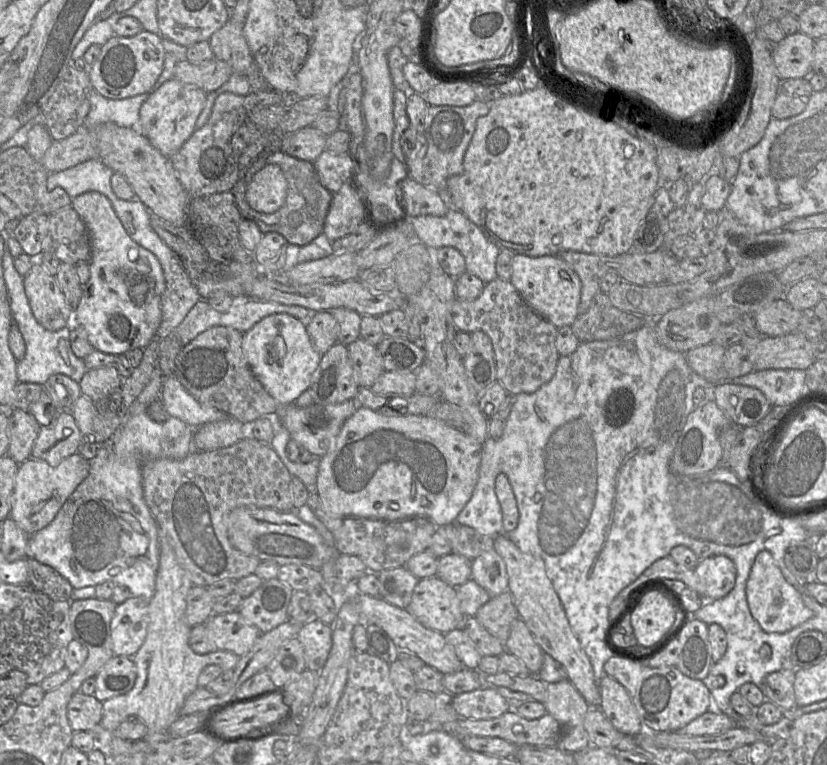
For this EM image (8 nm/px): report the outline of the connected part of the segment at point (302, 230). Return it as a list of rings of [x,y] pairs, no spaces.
[[[285,152],[278,153],[266,160],[266,165],[274,164],[281,168],[288,183],[288,192],[283,206],[273,214],[264,214],[255,211],[248,204],[243,189],[243,178],[232,189],[235,202],[243,219],[255,222],[263,234],[277,232],[281,234],[290,245],[303,247],[312,243],[319,235],[323,234],[324,223],[333,198],[321,183],[314,167],[314,162],[301,160]]]

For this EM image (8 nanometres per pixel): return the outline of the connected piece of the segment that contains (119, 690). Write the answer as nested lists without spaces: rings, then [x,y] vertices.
[[[114,655],[96,675],[94,697],[104,702],[128,693],[134,686],[137,668],[132,657]]]

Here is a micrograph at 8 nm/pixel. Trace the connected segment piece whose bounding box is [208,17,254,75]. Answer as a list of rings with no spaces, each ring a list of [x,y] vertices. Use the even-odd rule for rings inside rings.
[[[230,17],[208,40],[214,57],[226,62],[239,75],[245,75],[254,62],[243,34],[243,24]]]

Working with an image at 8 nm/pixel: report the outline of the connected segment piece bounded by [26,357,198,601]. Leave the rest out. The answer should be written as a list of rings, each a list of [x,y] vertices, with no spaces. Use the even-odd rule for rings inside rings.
[[[157,357],[157,367],[147,386],[120,416],[113,434],[104,442],[97,443],[93,457],[86,458],[88,475],[66,499],[54,519],[30,537],[30,554],[26,555],[52,566],[70,582],[73,586],[69,599],[71,601],[96,598],[95,586],[106,581],[126,586],[133,596],[147,600],[155,594],[160,557],[159,526],[144,498],[142,465],[157,458],[183,459],[189,453],[196,452],[193,436],[198,428],[172,416],[164,423],[157,423],[149,418],[148,406],[161,399],[163,377]]]

